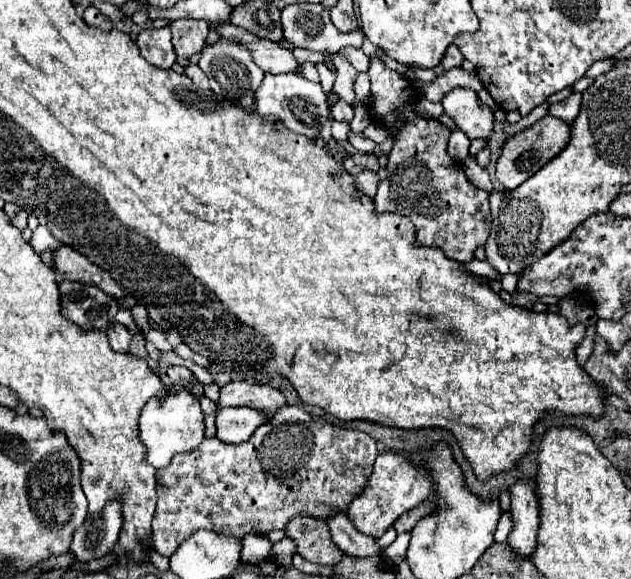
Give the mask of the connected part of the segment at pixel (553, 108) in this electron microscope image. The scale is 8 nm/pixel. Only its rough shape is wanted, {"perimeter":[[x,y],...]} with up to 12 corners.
{"perimeter":[[582,94],[550,104],[548,114],[570,124],[578,116]]}

